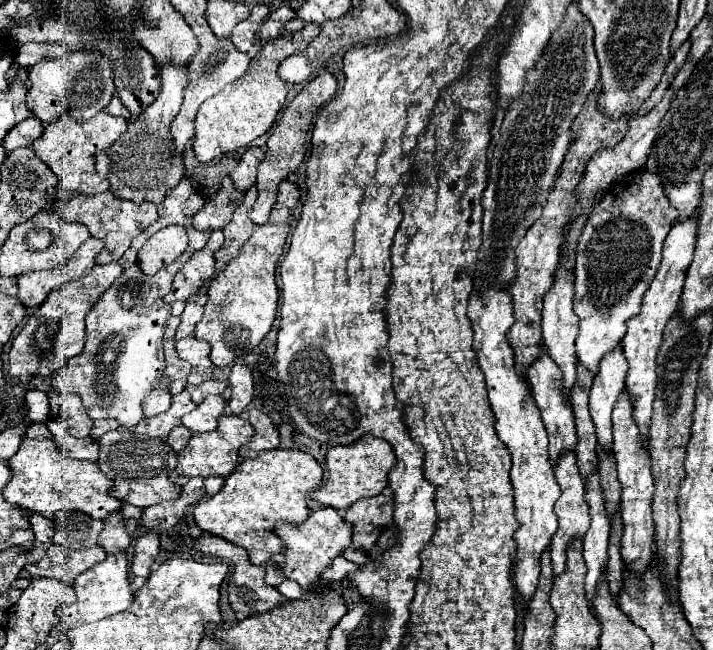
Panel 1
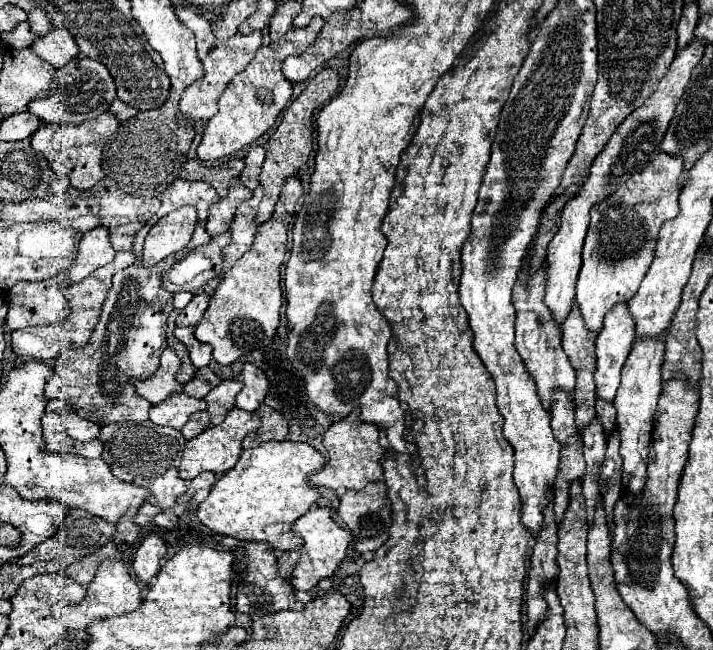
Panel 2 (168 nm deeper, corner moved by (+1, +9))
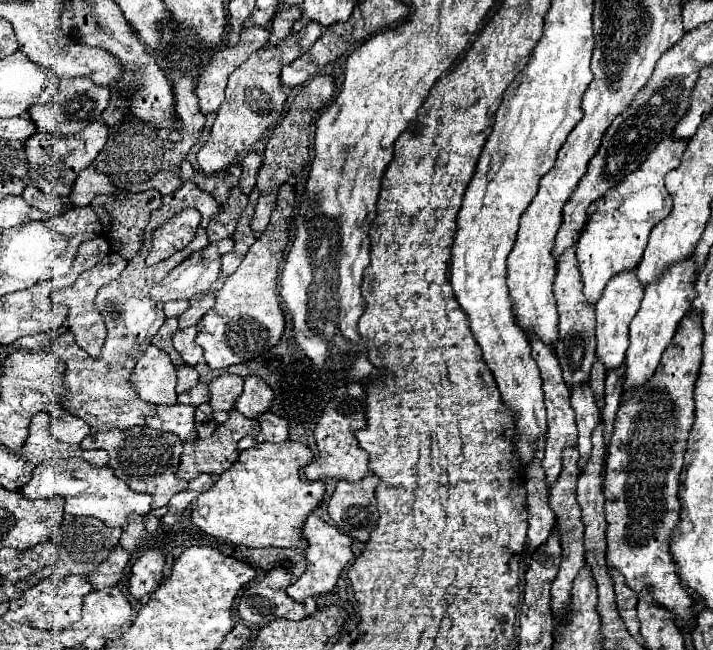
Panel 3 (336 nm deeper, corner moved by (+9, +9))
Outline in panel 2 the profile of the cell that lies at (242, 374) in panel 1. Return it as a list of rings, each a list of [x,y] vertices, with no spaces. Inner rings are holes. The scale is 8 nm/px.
[[[244,364],[242,378],[244,378],[244,388],[238,394],[238,398],[236,398],[236,406],[240,410],[254,412],[264,402],[264,398],[268,394],[268,386],[270,386],[268,378],[254,364]]]

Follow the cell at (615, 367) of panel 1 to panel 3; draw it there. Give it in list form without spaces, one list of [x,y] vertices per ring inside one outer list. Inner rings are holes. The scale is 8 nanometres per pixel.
[[[630,270],[630,272],[616,274],[608,282],[598,304],[594,306],[596,308],[596,356],[598,356],[598,362],[606,366],[606,372],[622,366],[622,358],[628,346],[628,324],[632,322],[632,318],[640,308],[642,294],[644,294],[644,288],[636,278],[636,270]]]

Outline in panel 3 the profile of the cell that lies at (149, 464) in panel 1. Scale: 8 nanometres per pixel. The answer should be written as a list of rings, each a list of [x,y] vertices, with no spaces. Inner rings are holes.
[[[136,426],[130,430],[108,430],[98,432],[94,436],[86,436],[80,444],[86,450],[102,448],[108,452],[110,460],[108,466],[118,474],[120,480],[124,480],[134,492],[146,492],[154,496],[154,508],[166,506],[168,500],[184,490],[188,486],[186,480],[176,478],[176,470],[180,464],[180,452],[182,452],[182,440],[176,434],[166,434],[160,430],[152,430],[148,426]]]

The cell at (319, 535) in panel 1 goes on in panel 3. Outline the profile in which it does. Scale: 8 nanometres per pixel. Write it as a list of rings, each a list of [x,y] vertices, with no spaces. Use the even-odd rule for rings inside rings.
[[[310,514],[304,524],[302,524],[302,538],[308,542],[308,548],[306,548],[306,572],[294,582],[288,586],[286,594],[290,598],[294,598],[296,602],[302,602],[304,598],[308,596],[314,596],[314,594],[326,594],[326,592],[332,592],[342,568],[352,560],[352,538],[338,532],[334,526],[330,526],[328,522],[324,522],[322,518],[318,518],[316,514]]]

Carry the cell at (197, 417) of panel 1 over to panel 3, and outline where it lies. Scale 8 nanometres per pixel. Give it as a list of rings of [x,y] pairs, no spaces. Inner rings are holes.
[[[236,374],[218,376],[208,384],[210,406],[214,412],[214,420],[218,424],[222,424],[228,418],[228,412],[234,408],[236,398],[242,394],[242,386],[244,386],[244,380]]]

